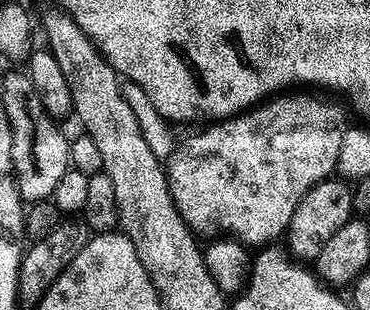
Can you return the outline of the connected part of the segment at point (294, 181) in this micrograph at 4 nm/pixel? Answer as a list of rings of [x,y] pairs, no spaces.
[[[291,95],[272,96],[250,111],[216,120],[208,124],[208,129],[193,134],[184,145],[176,144],[171,150],[165,161],[167,186],[192,233],[206,239],[230,235],[248,247],[270,246],[286,234],[293,211],[297,211],[297,203],[304,195],[335,173],[337,147],[341,147],[345,128],[342,111],[315,97],[287,96]]]

